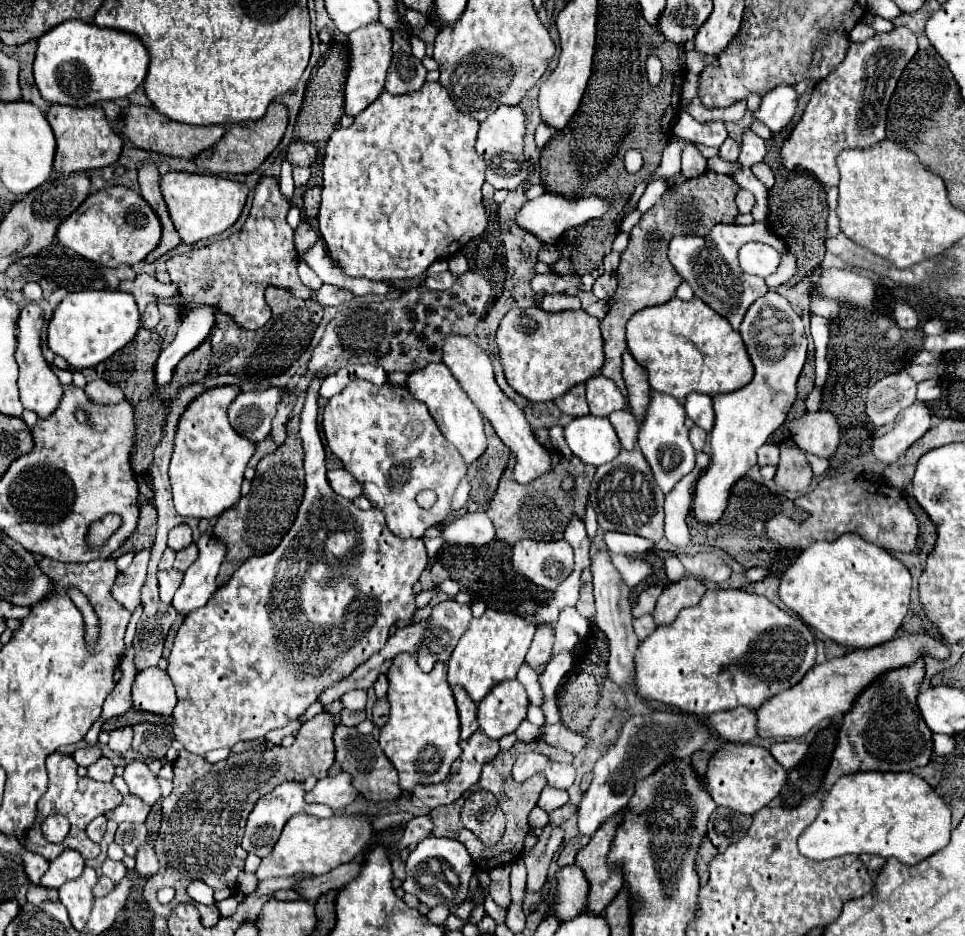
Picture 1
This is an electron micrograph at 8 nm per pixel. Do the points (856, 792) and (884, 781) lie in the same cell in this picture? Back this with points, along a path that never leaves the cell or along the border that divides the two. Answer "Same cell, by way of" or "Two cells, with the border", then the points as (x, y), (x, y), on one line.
Same cell, by way of (861, 796)

